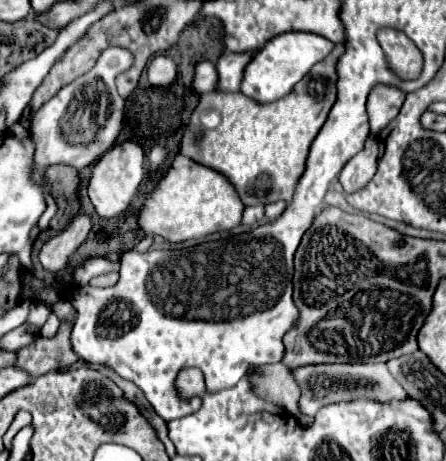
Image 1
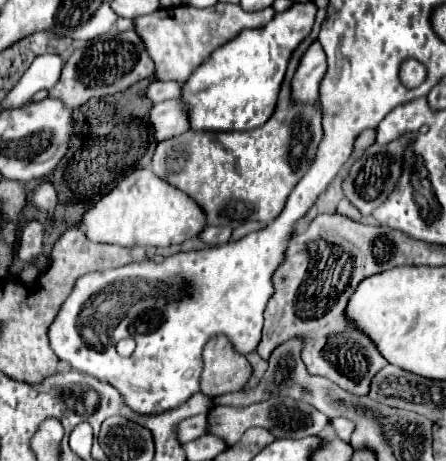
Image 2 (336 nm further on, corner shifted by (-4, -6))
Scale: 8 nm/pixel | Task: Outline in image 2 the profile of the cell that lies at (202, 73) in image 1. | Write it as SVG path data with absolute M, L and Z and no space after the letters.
M151 82L145 88L145 98L151 104L169 100L169 98L177 98L181 94L181 84L179 82Z

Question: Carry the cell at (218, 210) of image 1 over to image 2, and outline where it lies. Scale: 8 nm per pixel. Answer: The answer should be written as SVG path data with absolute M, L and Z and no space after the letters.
M137 168L83 214L79 228L99 244L171 246L195 238L205 228L203 216L203 210L187 194L167 186L149 168Z

